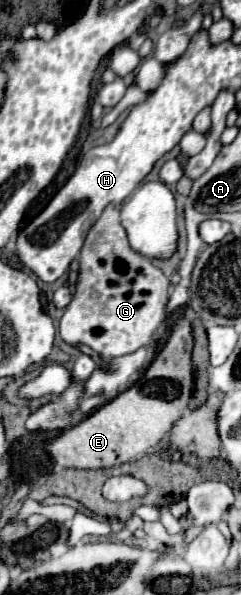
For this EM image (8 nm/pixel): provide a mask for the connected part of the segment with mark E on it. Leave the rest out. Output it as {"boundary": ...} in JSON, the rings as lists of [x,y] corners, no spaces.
{"boundary":[[[175,325],[165,347],[133,387],[95,409],[81,423],[65,429],[47,447],[53,463],[77,469],[115,469],[121,463],[153,453],[157,443],[171,431],[173,423],[183,417],[193,395],[191,349],[191,325]]]}

